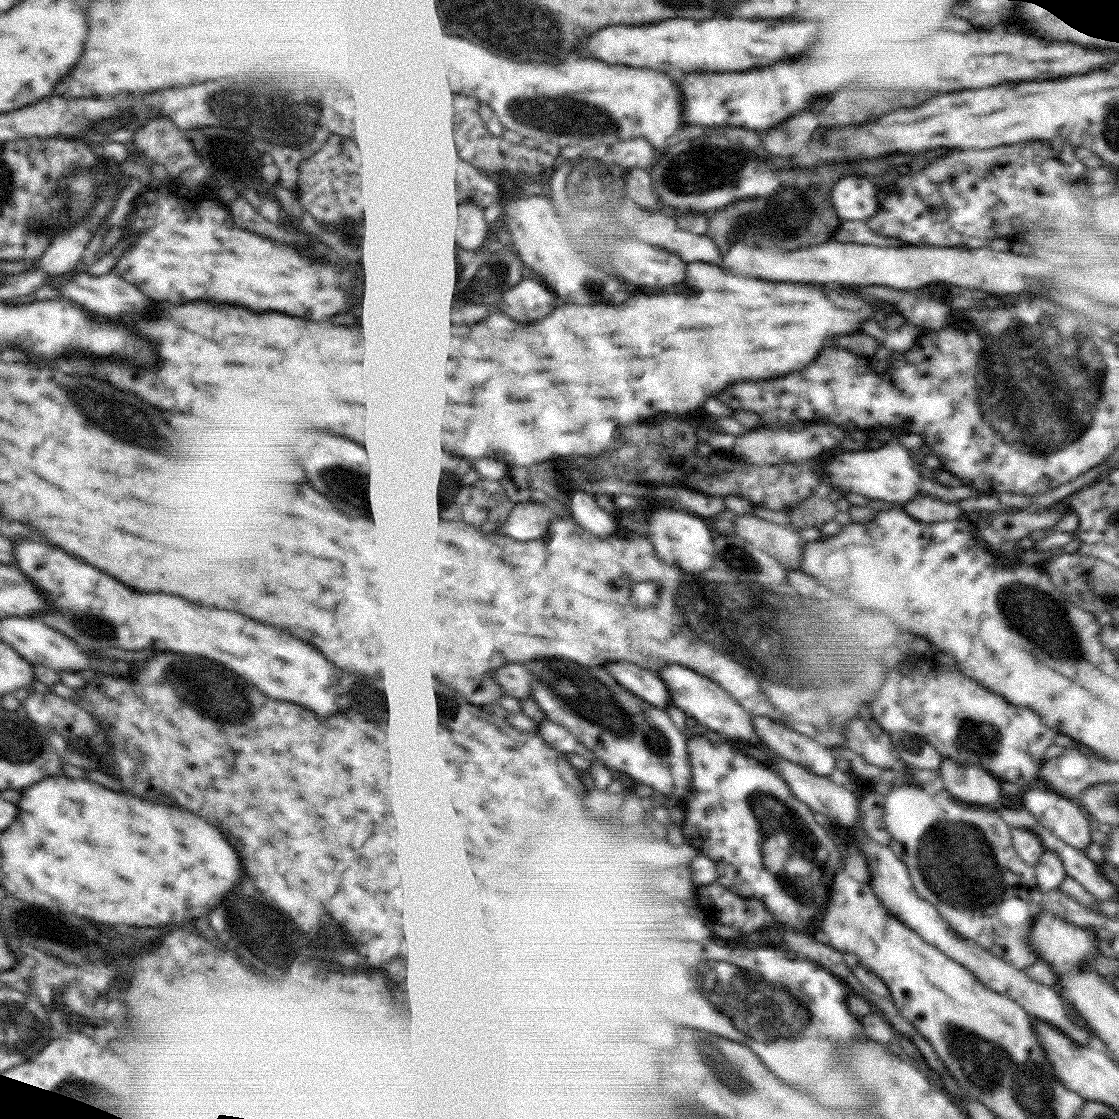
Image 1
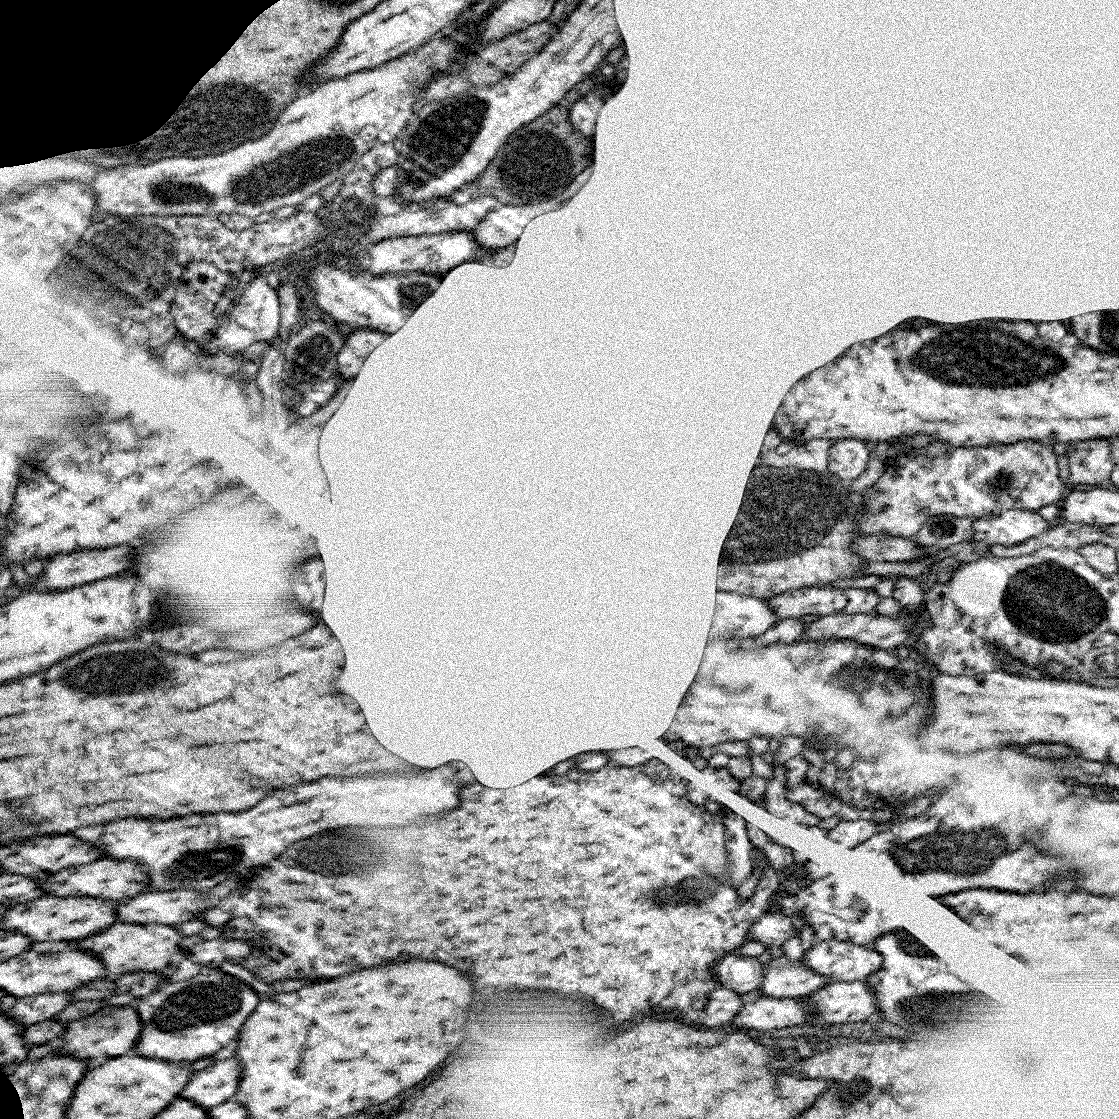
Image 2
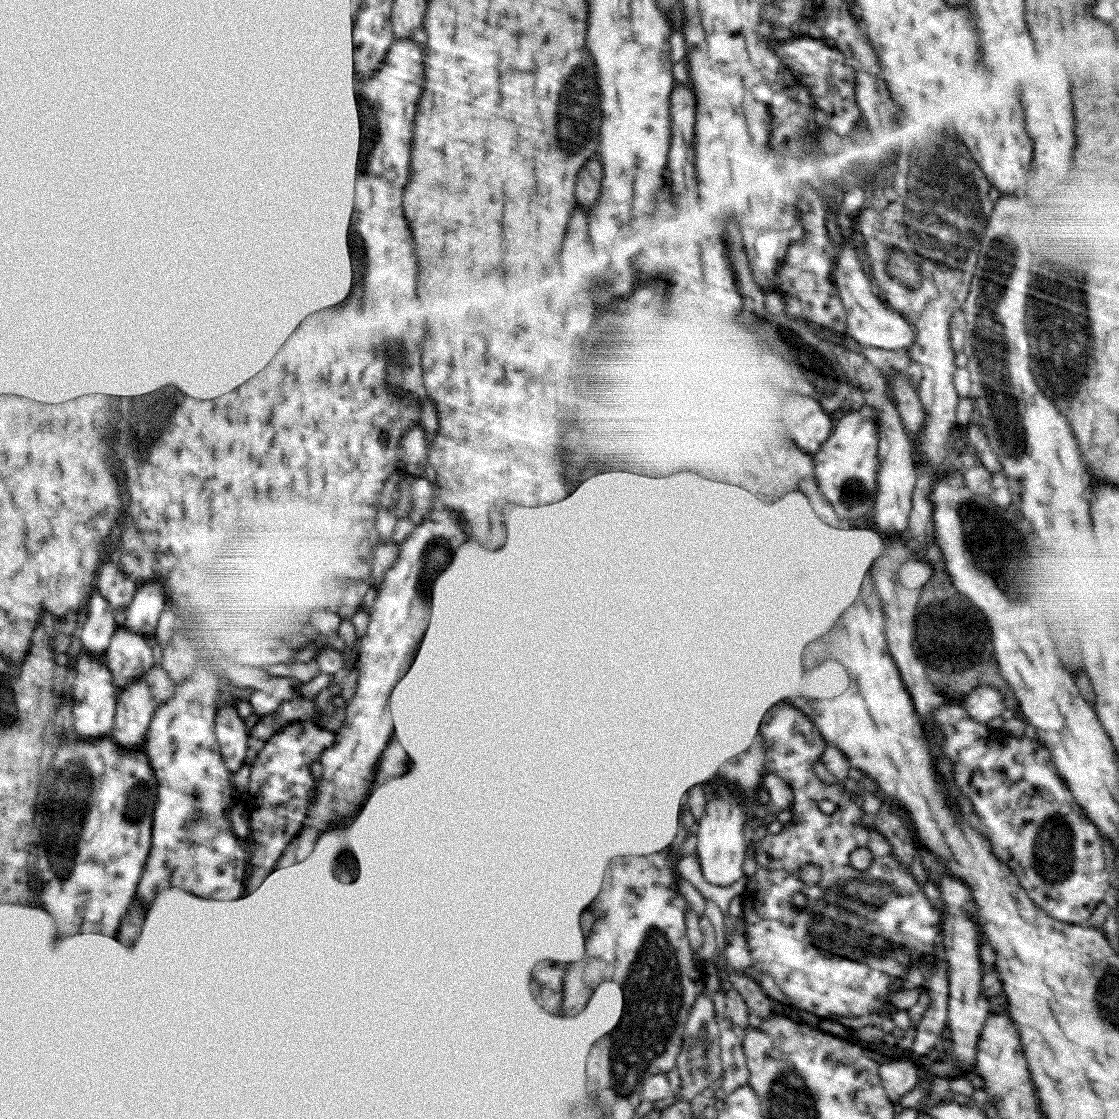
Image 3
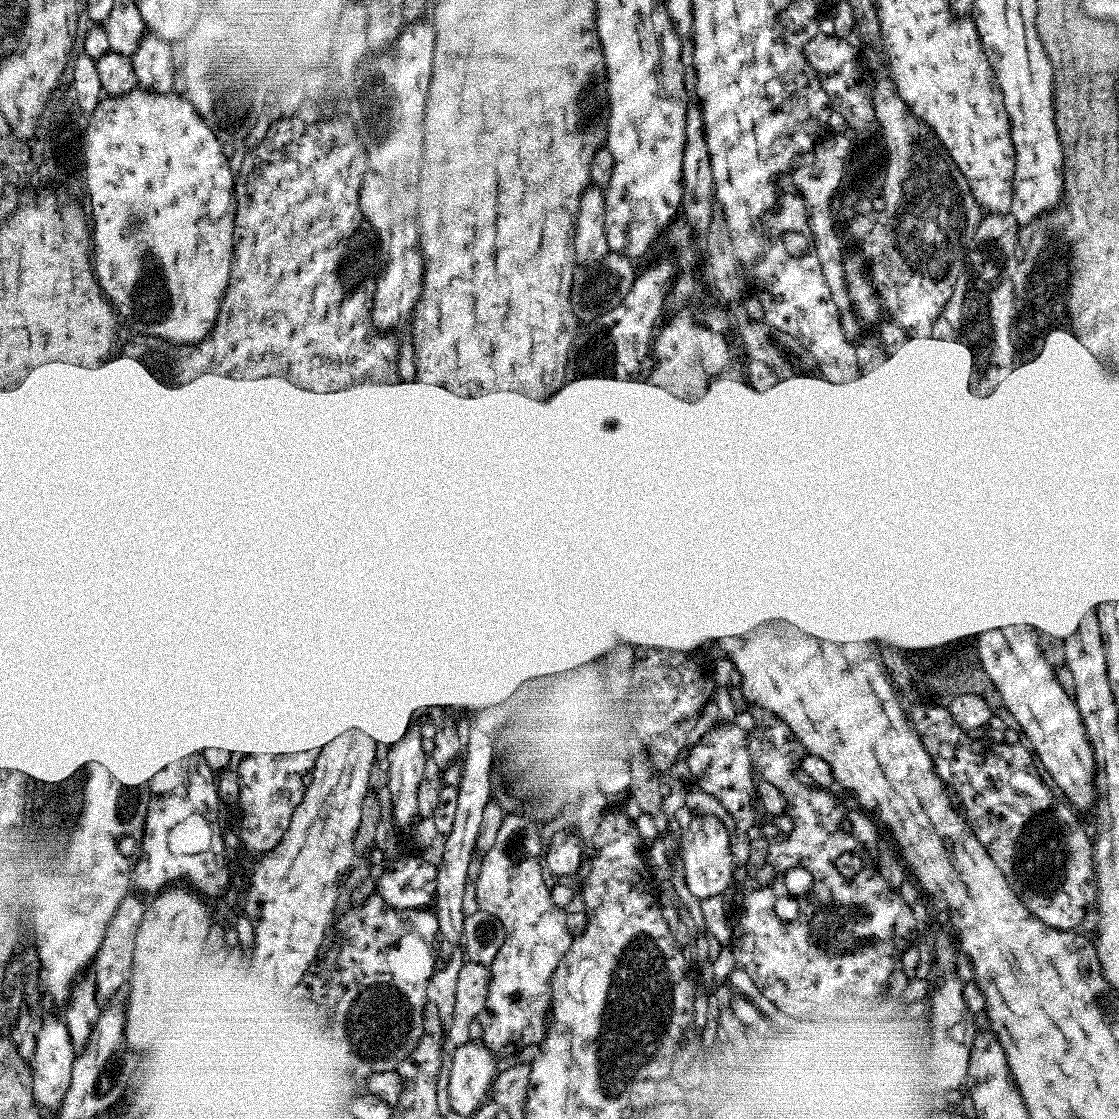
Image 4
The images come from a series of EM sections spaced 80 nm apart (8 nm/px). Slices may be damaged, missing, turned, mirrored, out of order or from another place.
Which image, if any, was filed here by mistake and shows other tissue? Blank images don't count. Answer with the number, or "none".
none

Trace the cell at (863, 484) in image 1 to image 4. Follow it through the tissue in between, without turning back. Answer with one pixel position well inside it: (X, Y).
(708, 866)

